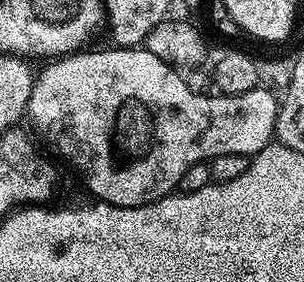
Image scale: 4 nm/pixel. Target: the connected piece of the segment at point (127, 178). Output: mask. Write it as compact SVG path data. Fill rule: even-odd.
M109 48L110 50L90 50L83 49L57 60L50 60L45 63L43 70L37 71L34 83L32 84L32 96L26 105L28 122L34 125L33 133L43 138L76 173L82 177L82 182L91 190L93 197L99 202L107 202L113 206L143 206L152 204L156 200L166 198L178 190L180 180L192 164L201 162L209 163L216 156L228 156L229 154L244 154L253 156L258 154L266 146L271 145L274 138L274 125L278 119L278 108L280 105L279 95L274 95L272 91L265 90L262 84L254 90L243 92L240 95L226 95L211 92L206 95L196 95L187 87L183 75L171 63L160 60L152 52L144 48Z

